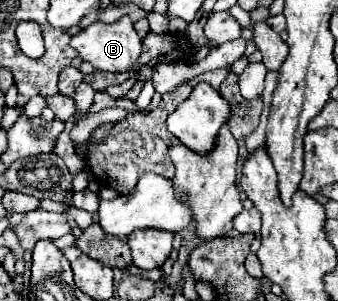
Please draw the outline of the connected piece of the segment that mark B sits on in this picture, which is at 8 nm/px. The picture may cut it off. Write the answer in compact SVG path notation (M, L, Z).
M122 16L120 20L116 20L112 24L104 24L104 22L90 24L88 28L84 28L76 36L72 36L70 46L78 50L82 60L86 60L94 68L106 70L106 72L126 72L130 66L134 66L134 62L138 60L138 56L142 52L142 40L134 30L134 22L126 16Z

